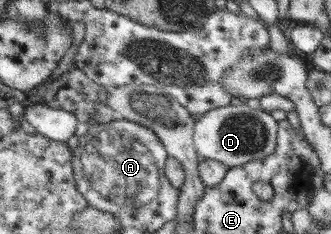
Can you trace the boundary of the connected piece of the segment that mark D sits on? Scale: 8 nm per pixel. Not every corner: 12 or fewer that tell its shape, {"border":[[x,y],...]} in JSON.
{"border":[[246,104],[207,111],[194,147],[228,168],[276,150],[278,121]]}

